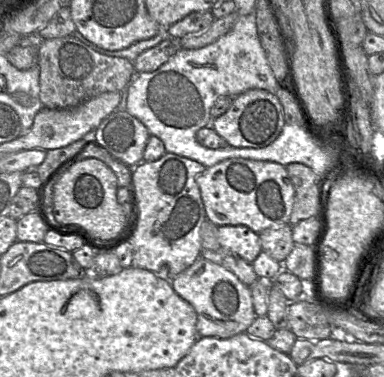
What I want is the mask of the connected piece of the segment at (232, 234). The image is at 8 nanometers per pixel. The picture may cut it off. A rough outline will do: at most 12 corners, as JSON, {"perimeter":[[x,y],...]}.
{"perimeter":[[245,225],[218,226],[219,244],[252,263],[259,234]]}

